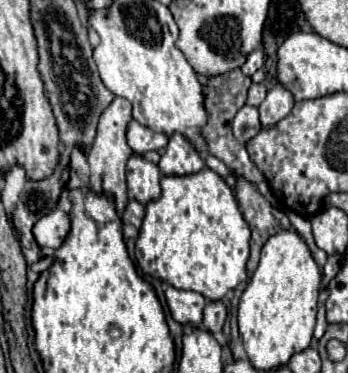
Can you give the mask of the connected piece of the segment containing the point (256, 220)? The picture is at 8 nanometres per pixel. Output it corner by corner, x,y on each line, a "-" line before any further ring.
236,176
236,198
238,198
242,214
248,220
250,230
252,230
248,270
256,270
264,240
268,240
272,234
276,234
284,228
292,228
292,224
282,210
274,208
256,190
256,186
252,186
252,182
244,182
244,178
240,178
240,176

